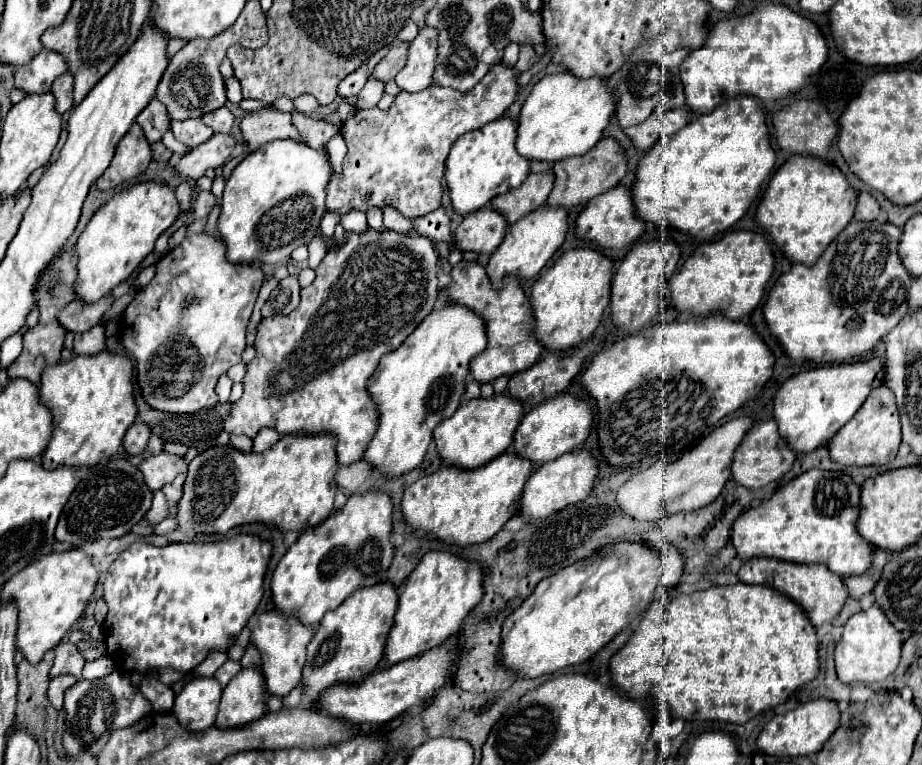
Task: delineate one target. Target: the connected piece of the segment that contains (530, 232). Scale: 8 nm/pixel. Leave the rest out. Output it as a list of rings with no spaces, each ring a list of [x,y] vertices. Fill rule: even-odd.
[[[541,206],[535,212],[523,216],[519,222],[511,224],[505,240],[493,252],[493,256],[485,268],[487,276],[491,280],[491,286],[495,290],[503,288],[505,276],[513,276],[519,280],[529,280],[529,278],[537,276],[547,266],[547,262],[553,258],[553,254],[561,248],[565,236],[567,236],[567,210],[565,208]]]

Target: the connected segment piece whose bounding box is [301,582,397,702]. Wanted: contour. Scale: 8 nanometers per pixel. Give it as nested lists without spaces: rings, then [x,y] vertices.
[[[381,582],[371,588],[357,590],[353,596],[349,596],[347,602],[343,602],[339,608],[327,612],[317,626],[313,640],[307,646],[307,662],[303,666],[303,692],[307,700],[319,700],[319,692],[323,688],[329,688],[331,684],[359,684],[365,676],[369,676],[379,660],[383,658],[383,646],[387,640],[387,634],[393,626],[393,616],[397,612],[397,590],[391,582]]]

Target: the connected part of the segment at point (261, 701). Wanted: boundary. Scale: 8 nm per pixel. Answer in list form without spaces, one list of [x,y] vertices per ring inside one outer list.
[[[243,668],[221,694],[217,728],[247,726],[265,714],[265,680],[255,668]]]

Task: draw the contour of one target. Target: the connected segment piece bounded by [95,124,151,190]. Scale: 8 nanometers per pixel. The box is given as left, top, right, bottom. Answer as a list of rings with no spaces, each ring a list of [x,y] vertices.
[[[133,124],[127,136],[117,146],[117,152],[109,164],[109,168],[97,178],[99,190],[113,190],[119,184],[143,174],[151,162],[151,148],[139,124]]]

